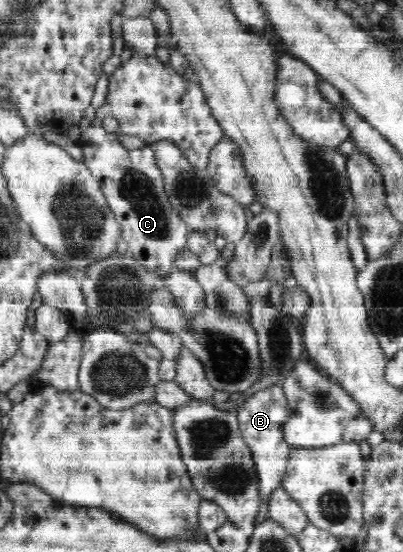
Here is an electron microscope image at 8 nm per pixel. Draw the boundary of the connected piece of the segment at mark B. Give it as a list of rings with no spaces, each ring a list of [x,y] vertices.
[[[279,384],[271,385],[249,397],[244,405],[237,409],[238,426],[240,432],[252,453],[256,467],[257,486],[260,489],[260,512],[254,524],[264,522],[267,518],[267,504],[270,502],[271,492],[281,486],[281,480],[288,464],[291,446],[283,437],[283,424],[288,420],[291,411],[288,407],[288,398],[283,387]]]

